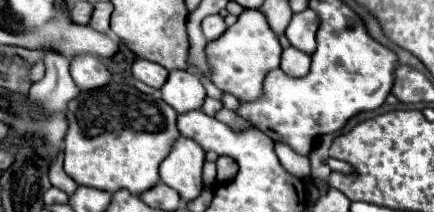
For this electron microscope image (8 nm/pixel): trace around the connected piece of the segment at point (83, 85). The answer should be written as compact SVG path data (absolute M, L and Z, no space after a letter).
M76 57L76 61L70 63L72 79L80 89L100 89L106 87L112 81L110 71L98 57Z

